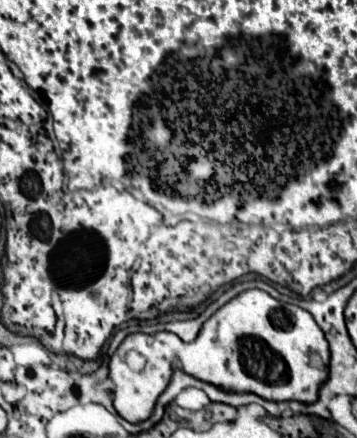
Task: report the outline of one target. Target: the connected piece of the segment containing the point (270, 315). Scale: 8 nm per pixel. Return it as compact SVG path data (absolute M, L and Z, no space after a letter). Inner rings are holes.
M250 288L250 290L240 292L232 300L228 300L222 308L218 308L204 322L196 340L192 340L188 344L182 342L172 332L156 332L156 334L136 332L136 334L128 334L108 362L108 378L114 382L114 390L112 390L114 410L128 422L142 422L152 414L156 398L166 390L174 364L180 364L180 368L186 374L190 374L194 378L200 378L204 382L210 382L210 384L214 384L218 388L224 388L224 390L254 392L254 394L258 394L266 400L276 400L276 402L286 402L286 400L314 402L318 398L320 384L328 378L328 360L330 360L328 342L324 338L324 332L316 324L316 320L310 316L310 312L306 312L300 306L280 302L264 290ZM130 350L144 356L146 364L144 364L142 372L136 372L126 364L126 354Z

